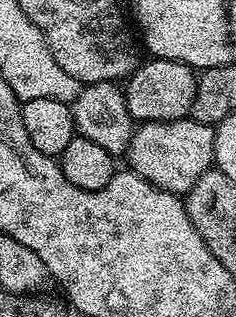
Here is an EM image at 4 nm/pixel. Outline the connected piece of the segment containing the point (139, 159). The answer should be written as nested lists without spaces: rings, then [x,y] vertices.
[[[189,116],[171,122],[143,122],[133,131],[131,144],[124,158],[125,161],[130,161],[127,162],[129,169],[144,180],[148,180],[156,189],[184,196],[190,191],[192,184],[196,184],[200,176],[204,176],[204,172],[208,172],[215,165],[214,131],[215,127],[200,124],[195,118]]]

